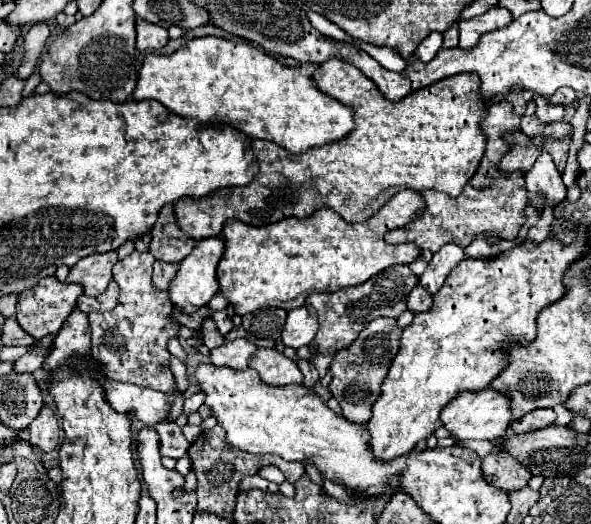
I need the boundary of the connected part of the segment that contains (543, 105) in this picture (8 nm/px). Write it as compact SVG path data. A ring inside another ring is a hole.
M534 94L534 104L536 104L536 116L542 122L562 122L564 120L564 106L554 106L548 102L546 96Z

